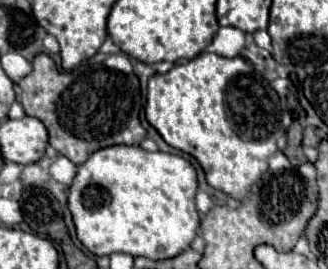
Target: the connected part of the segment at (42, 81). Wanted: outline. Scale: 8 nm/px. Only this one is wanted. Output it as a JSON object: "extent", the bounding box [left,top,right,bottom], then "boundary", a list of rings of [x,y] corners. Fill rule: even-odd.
{"extent":[18,54,146,166],"boundary":[[[36,54],[32,60],[32,66],[34,66],[32,72],[18,82],[22,90],[20,104],[28,116],[38,118],[46,126],[50,146],[54,146],[62,156],[66,156],[74,164],[80,166],[82,162],[86,162],[86,158],[94,150],[116,146],[116,144],[128,144],[128,146],[140,144],[146,138],[146,130],[140,124],[140,108],[142,108],[140,84],[134,74],[122,74],[94,60],[86,60],[70,72],[60,72],[54,60],[46,54]]]}

